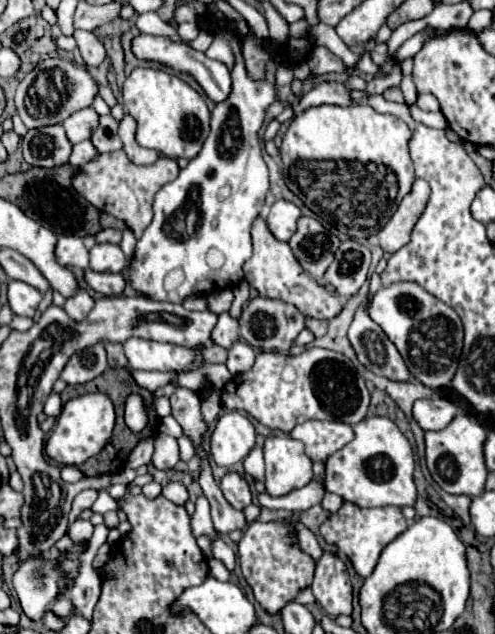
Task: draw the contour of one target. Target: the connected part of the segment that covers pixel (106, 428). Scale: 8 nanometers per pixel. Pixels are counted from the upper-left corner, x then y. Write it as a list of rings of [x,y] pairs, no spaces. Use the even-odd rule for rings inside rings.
[[[89,393],[83,397],[69,399],[63,405],[63,411],[57,417],[55,427],[49,433],[45,451],[53,461],[57,461],[61,465],[81,465],[91,455],[99,453],[103,449],[103,445],[111,437],[113,425],[115,425],[115,411],[113,411],[113,403],[107,395]]]

